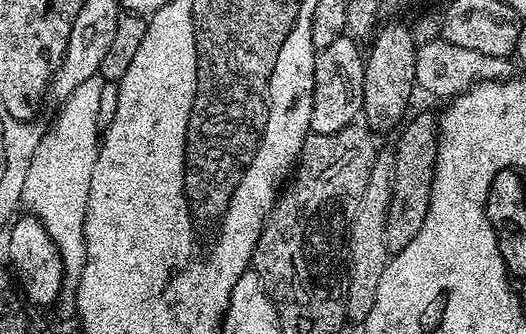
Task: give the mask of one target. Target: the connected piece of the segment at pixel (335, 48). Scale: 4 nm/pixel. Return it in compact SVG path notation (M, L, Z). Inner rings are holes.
M348 33L339 36L327 48L316 51L315 88L311 104L311 120L309 129L315 134L339 132L343 128L354 125L355 119L361 114L363 100L363 72L365 58L360 50L358 39L349 37Z

